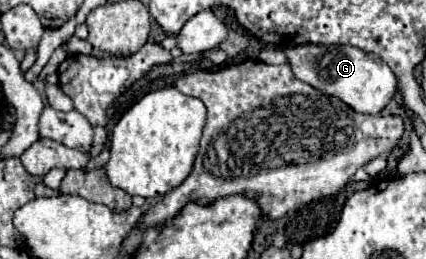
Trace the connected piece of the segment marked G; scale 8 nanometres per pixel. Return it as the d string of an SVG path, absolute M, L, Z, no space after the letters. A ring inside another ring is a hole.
M297 45L287 47L289 65L297 79L309 83L311 87L339 97L357 113L377 115L397 93L397 77L391 67L377 55L363 53L351 45Z

